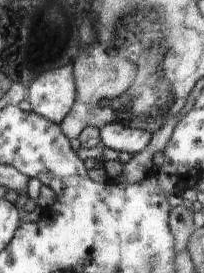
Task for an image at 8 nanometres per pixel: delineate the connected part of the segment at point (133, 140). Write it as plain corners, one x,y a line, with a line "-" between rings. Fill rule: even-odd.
114,122
99,129
101,135
101,145
108,147
111,152
126,151
130,153
140,153
150,143
152,134
149,131

